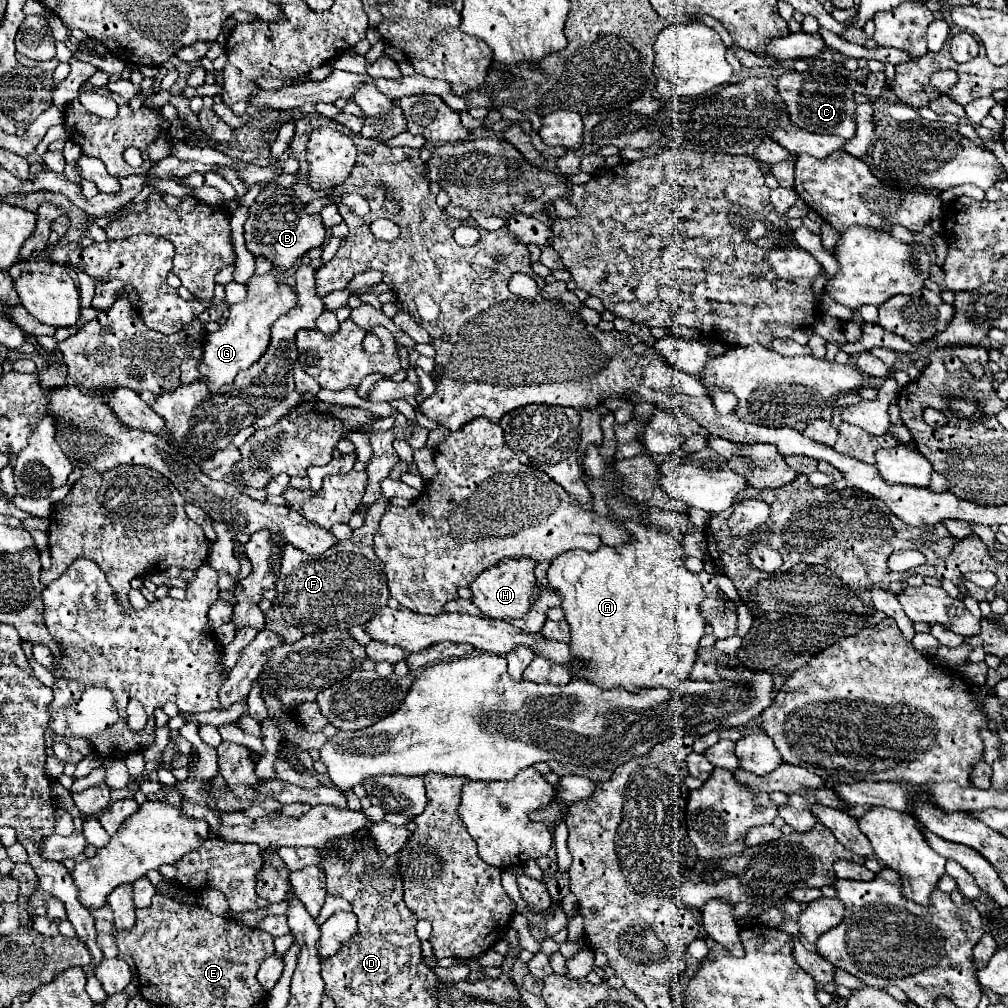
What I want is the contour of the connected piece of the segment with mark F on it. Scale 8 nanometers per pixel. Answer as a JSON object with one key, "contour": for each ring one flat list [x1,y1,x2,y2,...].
{"contour":[[386,498,374,502,366,512,364,526,354,530,352,538,340,540,334,548,324,552,324,556,304,556,304,552,284,546,280,578,276,580,276,598,282,608,282,618,288,624,304,630,306,634,346,630,366,624,378,608,386,606,390,596,386,572,382,560,374,554,372,538,388,504,390,502]]}

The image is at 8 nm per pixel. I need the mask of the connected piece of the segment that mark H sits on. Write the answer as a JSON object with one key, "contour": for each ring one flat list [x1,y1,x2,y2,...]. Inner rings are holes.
{"contour":[[522,556,522,558,506,558,500,560,496,566,484,570,478,574,478,578,470,584,470,590,474,594,472,602,482,610,482,614,502,620,502,618,518,618,528,612,532,606,532,600,536,596,536,578,534,578,534,566,536,562]]}

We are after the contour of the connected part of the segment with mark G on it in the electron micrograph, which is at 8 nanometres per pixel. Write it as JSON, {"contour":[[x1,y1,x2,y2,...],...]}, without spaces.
{"contour":[[272,270,264,276,252,276,246,284,246,290,246,298,230,306,230,316,226,324,218,332,206,334,204,338,204,364,200,366,200,372,202,380,208,380,210,388,230,384,242,368,252,366,252,362,256,362,268,348,272,322,288,312,292,306,296,306,296,292,292,284,282,282]]}

